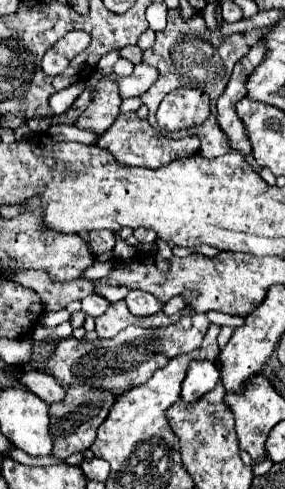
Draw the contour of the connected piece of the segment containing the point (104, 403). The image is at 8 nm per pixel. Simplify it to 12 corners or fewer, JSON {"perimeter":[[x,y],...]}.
{"perimeter":[[67,387],[49,407],[55,447],[67,459],[91,447],[113,393]]}

